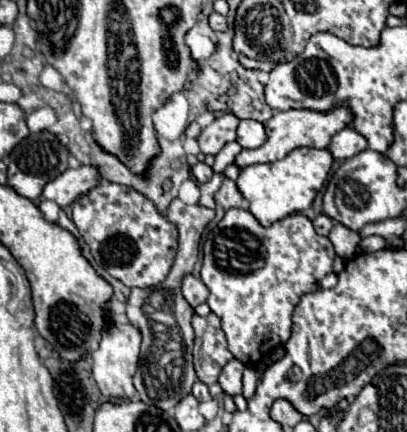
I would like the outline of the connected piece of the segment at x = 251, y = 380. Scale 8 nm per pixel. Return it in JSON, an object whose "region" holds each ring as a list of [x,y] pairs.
{"region":[[[246,367],[244,371],[244,399],[250,399],[256,393],[258,387],[258,373],[252,367]]]}

